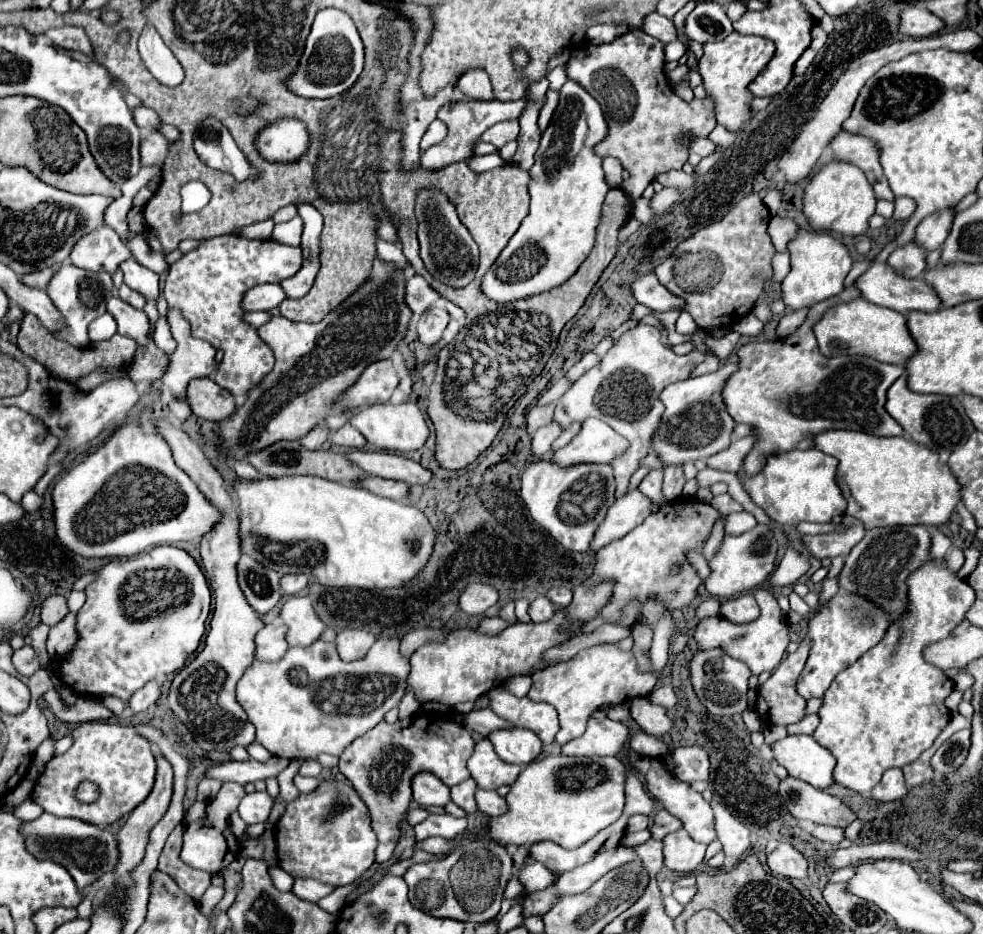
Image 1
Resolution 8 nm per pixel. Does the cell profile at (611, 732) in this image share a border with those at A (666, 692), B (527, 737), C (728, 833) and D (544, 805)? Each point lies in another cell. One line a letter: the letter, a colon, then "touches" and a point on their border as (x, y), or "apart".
A: apart
B: apart
C: apart
D: touches (587, 755)

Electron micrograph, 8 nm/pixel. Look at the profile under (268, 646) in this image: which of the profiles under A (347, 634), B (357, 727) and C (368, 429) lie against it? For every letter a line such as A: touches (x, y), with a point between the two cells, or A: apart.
A: apart
B: touches (273, 660)
C: apart

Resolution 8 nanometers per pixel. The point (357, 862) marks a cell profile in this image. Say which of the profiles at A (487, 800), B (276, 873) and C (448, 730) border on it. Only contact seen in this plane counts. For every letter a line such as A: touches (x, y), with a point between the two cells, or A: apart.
A: apart
B: touches (285, 871)
C: touches (369, 817)

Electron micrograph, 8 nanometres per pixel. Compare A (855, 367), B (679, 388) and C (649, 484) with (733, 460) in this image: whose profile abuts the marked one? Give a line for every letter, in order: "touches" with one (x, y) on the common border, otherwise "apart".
A: touches (749, 450)
B: touches (719, 450)
C: apart

